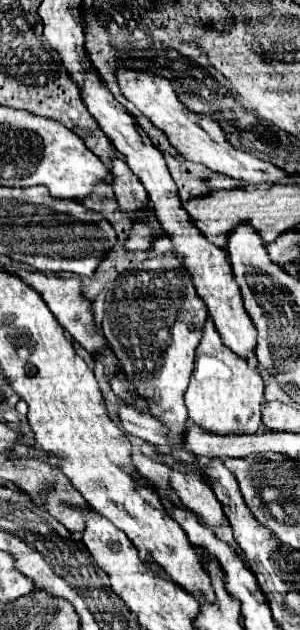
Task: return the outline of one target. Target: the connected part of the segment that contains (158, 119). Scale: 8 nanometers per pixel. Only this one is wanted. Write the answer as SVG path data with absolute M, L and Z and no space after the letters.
M120 67L118 85L120 85L124 97L128 101L132 101L156 127L160 127L168 135L172 147L176 147L184 159L202 163L202 165L206 165L218 173L224 173L228 177L244 179L250 185L262 185L262 183L278 181L284 177L284 171L280 167L276 167L274 163L268 163L268 161L262 161L262 159L248 155L244 151L232 149L228 145L226 133L220 129L218 121L214 121L210 117L200 117L200 115L188 111L176 99L176 93L174 93L168 79L148 75L148 73L138 73L136 69L122 69Z

